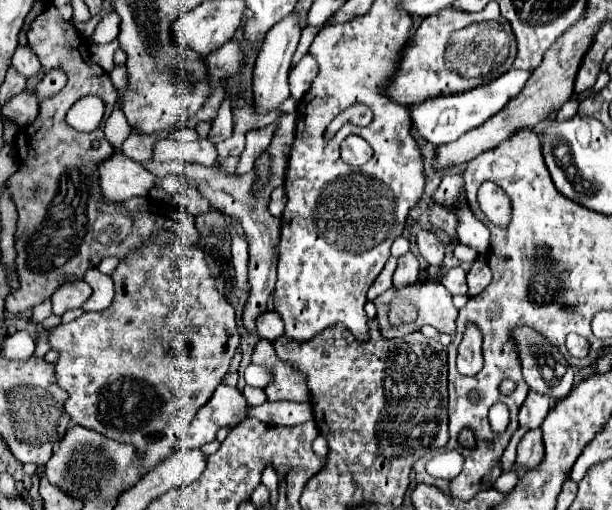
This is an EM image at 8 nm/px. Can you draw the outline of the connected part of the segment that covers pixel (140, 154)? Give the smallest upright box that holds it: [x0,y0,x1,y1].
[120,131,168,163]

